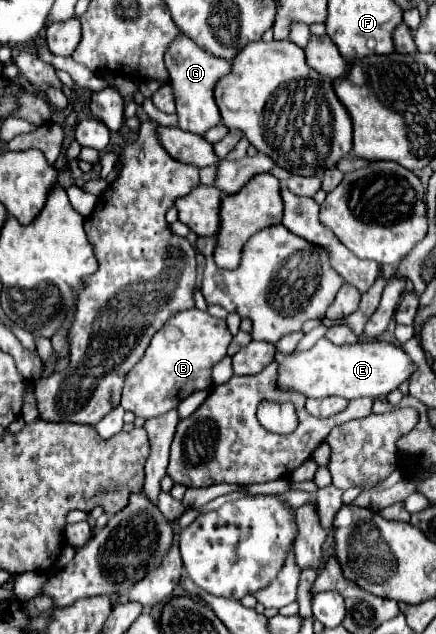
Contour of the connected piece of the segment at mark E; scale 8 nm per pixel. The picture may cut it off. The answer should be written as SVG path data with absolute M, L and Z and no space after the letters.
M328 338L316 342L312 350L306 352L290 352L276 354L278 362L278 390L296 390L306 398L326 398L326 396L342 396L346 400L370 396L384 398L392 390L400 388L410 380L416 370L414 362L408 354L390 342L358 342L352 346L332 344Z

